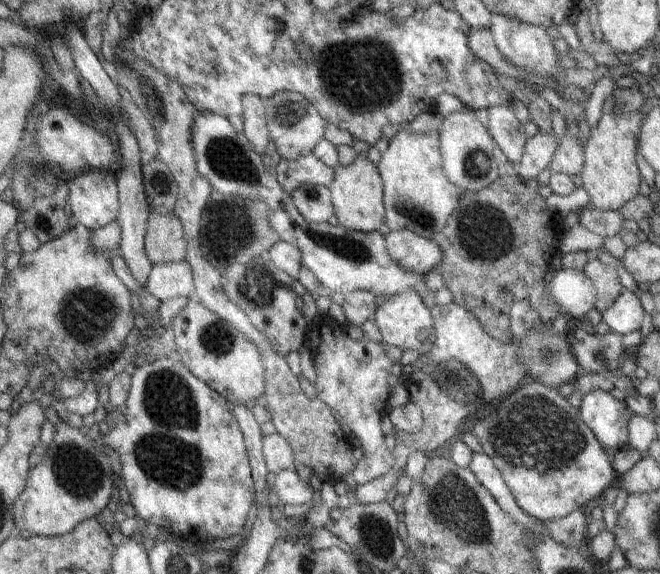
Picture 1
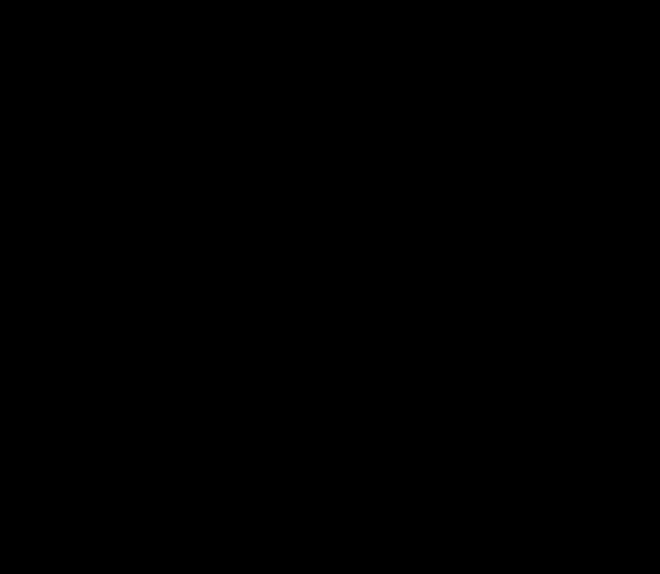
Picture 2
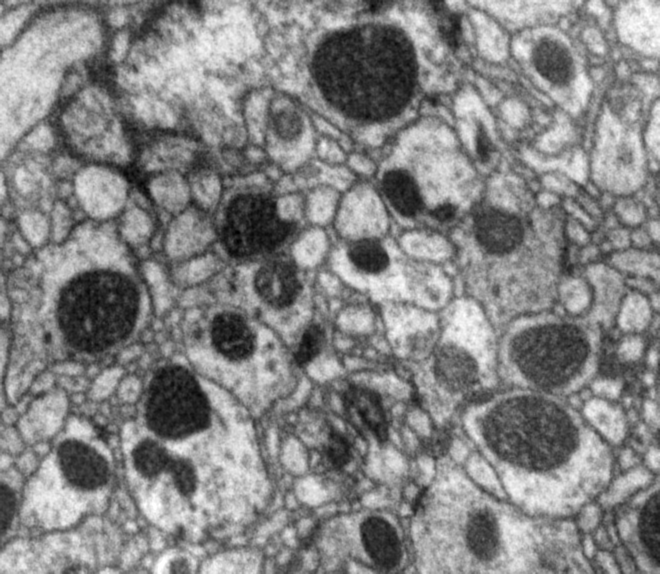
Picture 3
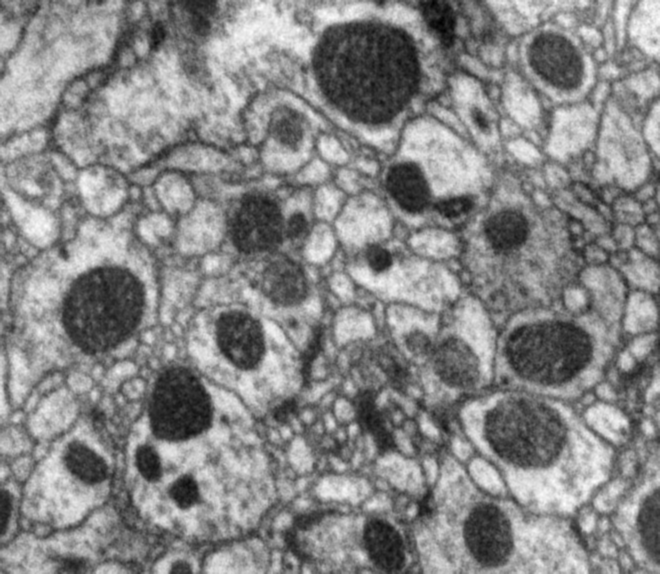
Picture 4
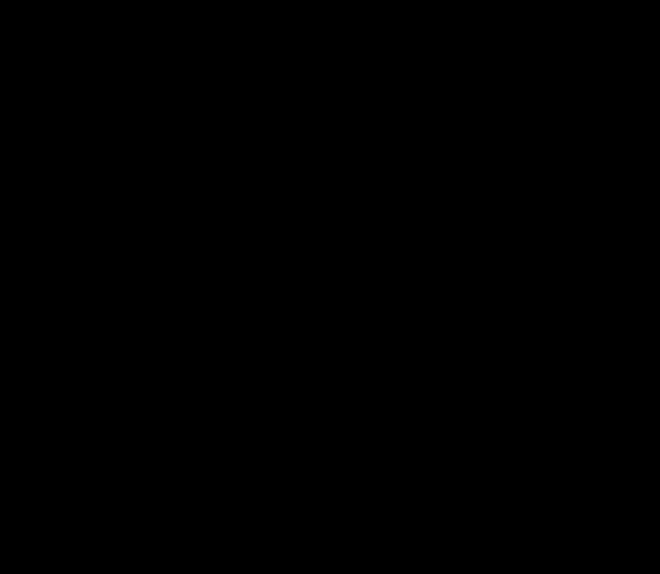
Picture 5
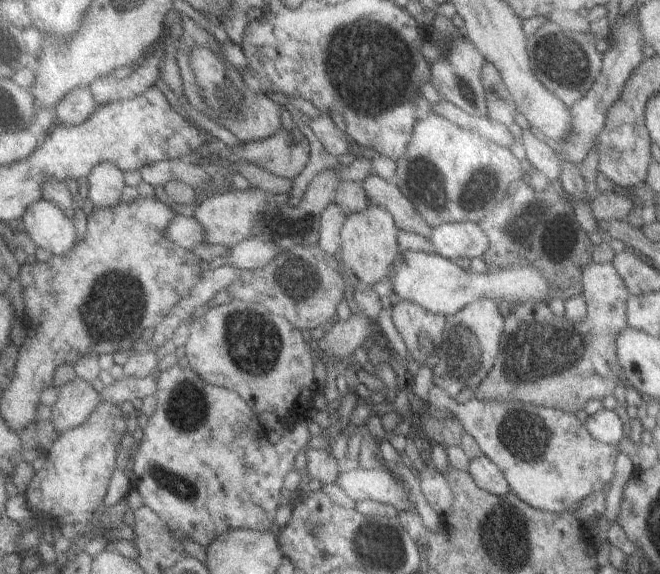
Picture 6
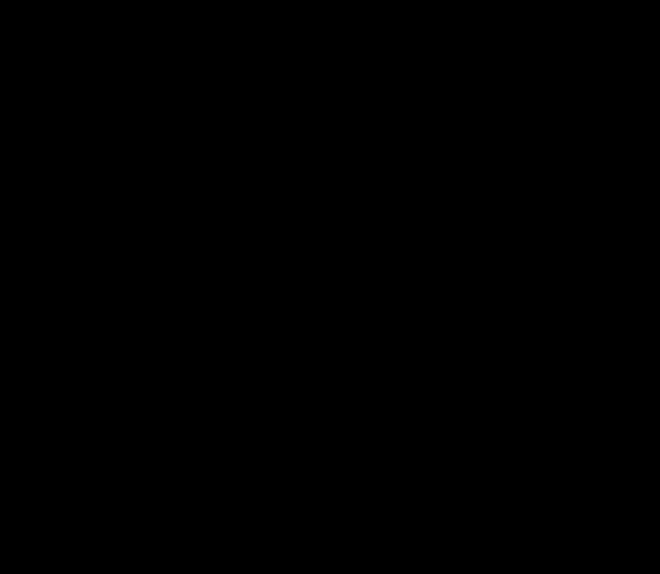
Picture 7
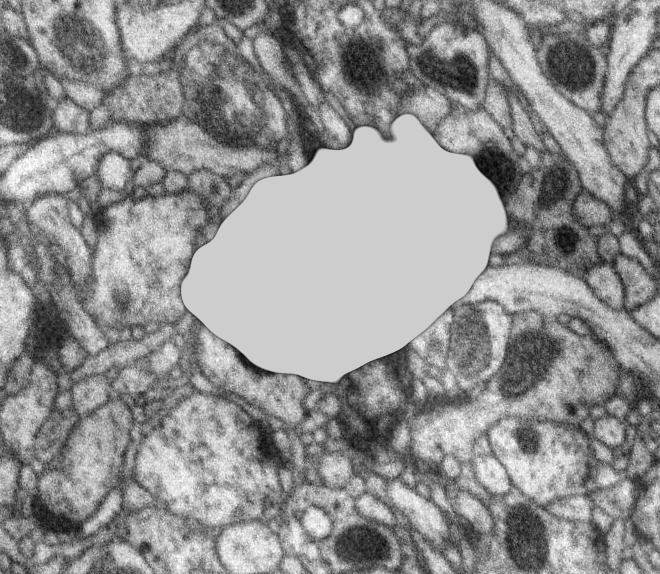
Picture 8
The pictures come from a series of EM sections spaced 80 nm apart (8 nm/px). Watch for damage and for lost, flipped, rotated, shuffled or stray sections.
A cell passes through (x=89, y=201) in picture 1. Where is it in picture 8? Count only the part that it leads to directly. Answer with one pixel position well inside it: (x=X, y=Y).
(x=115, y=172)

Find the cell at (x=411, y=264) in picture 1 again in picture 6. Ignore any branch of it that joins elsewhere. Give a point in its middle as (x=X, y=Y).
(x=465, y=241)

